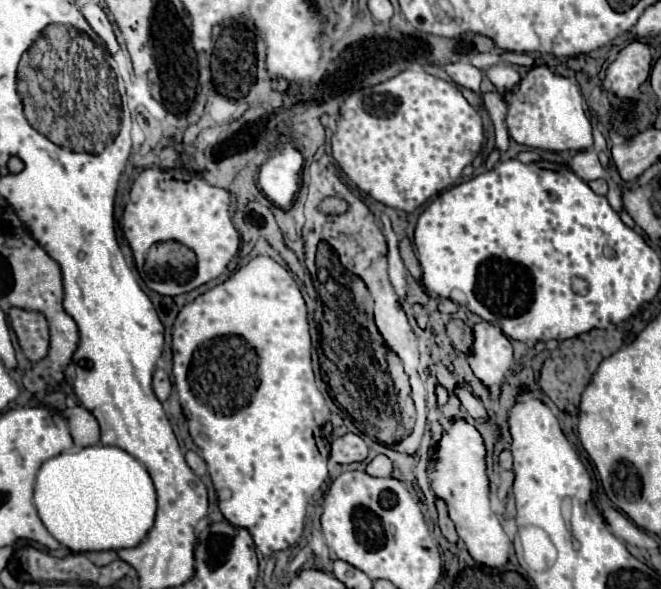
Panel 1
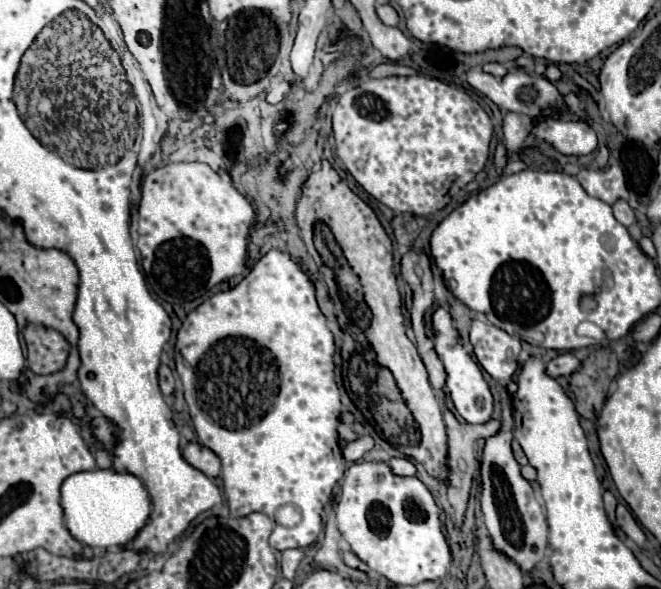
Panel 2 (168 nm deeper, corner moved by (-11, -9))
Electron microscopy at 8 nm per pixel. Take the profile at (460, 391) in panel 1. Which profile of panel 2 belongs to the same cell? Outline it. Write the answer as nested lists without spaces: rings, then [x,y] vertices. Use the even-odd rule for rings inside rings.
[[[435,308],[433,312],[433,332],[435,332],[435,350],[445,364],[447,370],[447,392],[457,408],[457,412],[469,422],[469,424],[481,424],[491,418],[493,412],[493,396],[489,392],[489,386],[483,378],[483,372],[479,364],[469,356],[469,352],[461,346],[457,330],[451,326],[451,314],[445,308]]]

